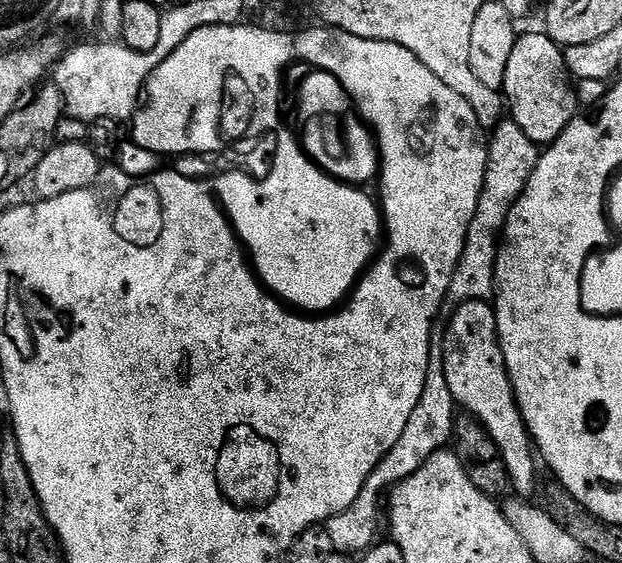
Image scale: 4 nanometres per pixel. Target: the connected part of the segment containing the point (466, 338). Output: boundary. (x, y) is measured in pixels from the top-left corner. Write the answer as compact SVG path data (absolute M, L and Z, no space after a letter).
M479 301L459 303L453 310L454 316L441 336L444 341L444 377L448 377L448 389L452 389L455 404L465 414L473 415L482 423L492 441L496 441L510 474L513 490L519 496L529 496L529 491L534 487L535 456L532 454L530 431L522 419L512 381L508 377L494 308L489 302Z

